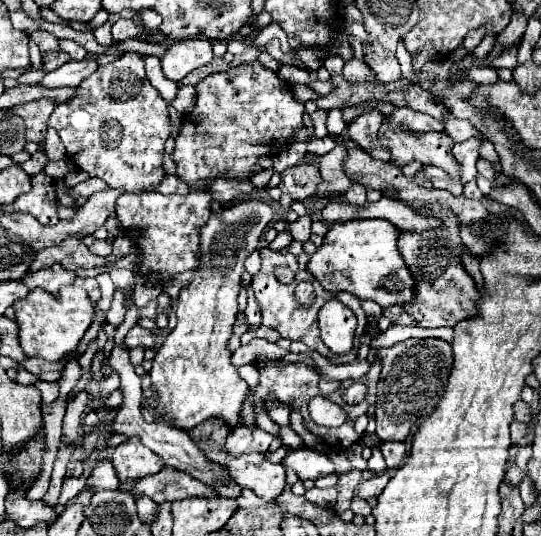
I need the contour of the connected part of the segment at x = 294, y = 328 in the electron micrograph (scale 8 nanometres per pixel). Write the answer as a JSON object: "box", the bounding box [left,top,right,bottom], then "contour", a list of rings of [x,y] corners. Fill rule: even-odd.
{"box":[251,248,367,362],"contour":[[[263,248],[263,250],[259,250],[259,252],[261,252],[263,266],[261,266],[259,274],[257,274],[257,276],[253,276],[253,284],[251,284],[251,288],[253,288],[253,292],[255,292],[255,296],[257,296],[259,304],[261,304],[263,326],[269,326],[269,328],[277,330],[283,338],[289,338],[289,340],[301,340],[301,342],[303,342],[303,344],[307,344],[311,350],[319,352],[321,356],[331,358],[333,362],[353,362],[353,360],[357,358],[357,350],[359,350],[359,336],[365,332],[365,326],[367,326],[367,318],[365,318],[365,314],[363,314],[361,300],[357,300],[353,294],[337,294],[337,296],[333,296],[333,298],[341,300],[343,304],[347,304],[347,306],[353,310],[353,314],[359,318],[357,332],[355,332],[355,342],[353,342],[353,350],[351,350],[351,352],[347,352],[347,354],[343,354],[343,356],[337,356],[337,354],[333,354],[333,352],[331,352],[331,350],[329,350],[329,348],[321,342],[319,326],[317,326],[317,312],[319,312],[317,302],[325,302],[325,300],[329,300],[329,296],[331,296],[331,294],[325,294],[325,290],[323,290],[323,288],[319,288],[319,290],[317,290],[317,292],[319,292],[319,298],[315,300],[315,304],[313,304],[313,306],[299,306],[299,304],[297,304],[297,298],[295,298],[295,284],[297,284],[299,280],[313,280],[313,276],[311,276],[307,270],[299,272],[297,258],[295,258],[293,254],[273,252],[273,250],[269,250],[269,248]],[[275,266],[289,266],[289,268],[295,268],[295,270],[297,270],[297,278],[295,278],[295,282],[291,282],[291,284],[279,284],[279,280],[277,280],[277,278],[275,278],[275,274],[273,274],[273,268],[275,268]]]}

